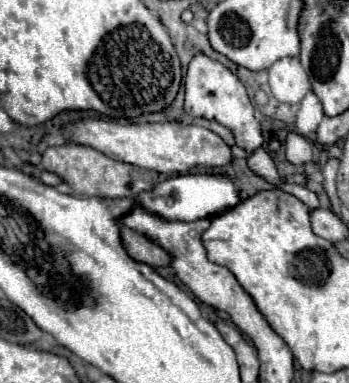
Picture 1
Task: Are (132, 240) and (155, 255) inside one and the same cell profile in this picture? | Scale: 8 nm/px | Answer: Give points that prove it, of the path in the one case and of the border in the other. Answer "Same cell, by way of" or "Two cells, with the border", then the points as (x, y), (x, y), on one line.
Same cell, by way of (143, 250)

